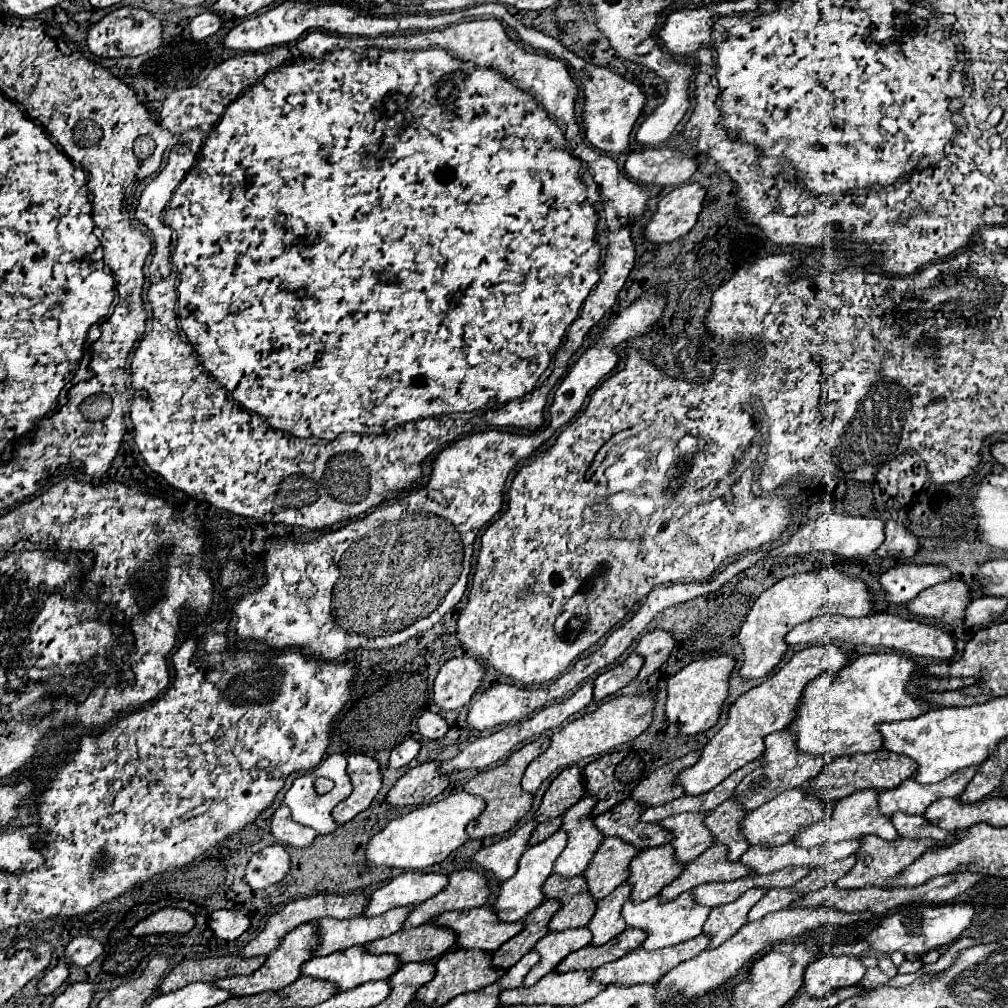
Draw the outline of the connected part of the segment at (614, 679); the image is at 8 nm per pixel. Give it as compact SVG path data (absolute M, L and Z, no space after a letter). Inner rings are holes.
M632 653L626 661L614 665L612 669L608 669L604 673L600 673L594 679L594 701L602 701L604 697L608 697L614 691L622 689L624 685L628 685L638 675L640 667L642 667L640 655Z

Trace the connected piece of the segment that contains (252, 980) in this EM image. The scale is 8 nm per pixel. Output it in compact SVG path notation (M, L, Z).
M310 923L306 925L300 925L292 931L288 931L280 945L266 957L266 961L262 963L260 969L256 969L252 975L240 975L240 977L228 977L228 979L218 979L214 985L224 989L224 991L230 991L234 997L240 997L240 995L256 995L256 993L262 993L262 991L278 991L278 989L284 989L286 985L290 985L294 979L300 977L300 965L312 957L312 947L316 945L316 933L314 933L314 927Z

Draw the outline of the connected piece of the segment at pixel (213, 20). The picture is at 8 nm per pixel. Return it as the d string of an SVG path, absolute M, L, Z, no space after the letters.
M206 11L202 15L192 17L188 27L190 27L190 33L192 33L194 39L204 39L208 35L214 35L222 27L222 21L220 21L220 17L216 13Z

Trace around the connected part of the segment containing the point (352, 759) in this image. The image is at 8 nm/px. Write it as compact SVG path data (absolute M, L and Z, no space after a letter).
M356 753L348 757L348 777L352 783L352 793L332 809L332 819L338 825L354 819L360 811L364 811L382 787L380 765L368 755Z

